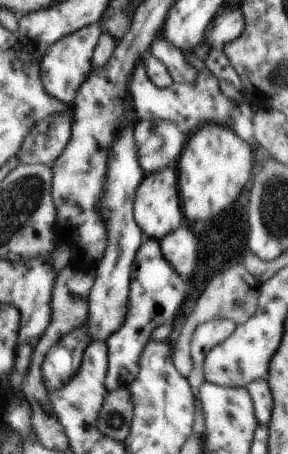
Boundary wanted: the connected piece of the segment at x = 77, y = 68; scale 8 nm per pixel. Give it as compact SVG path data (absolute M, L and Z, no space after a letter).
M92 23L78 32L62 37L45 50L39 61L39 73L44 90L52 98L72 104L78 89L93 70L93 52L101 34L100 23Z

